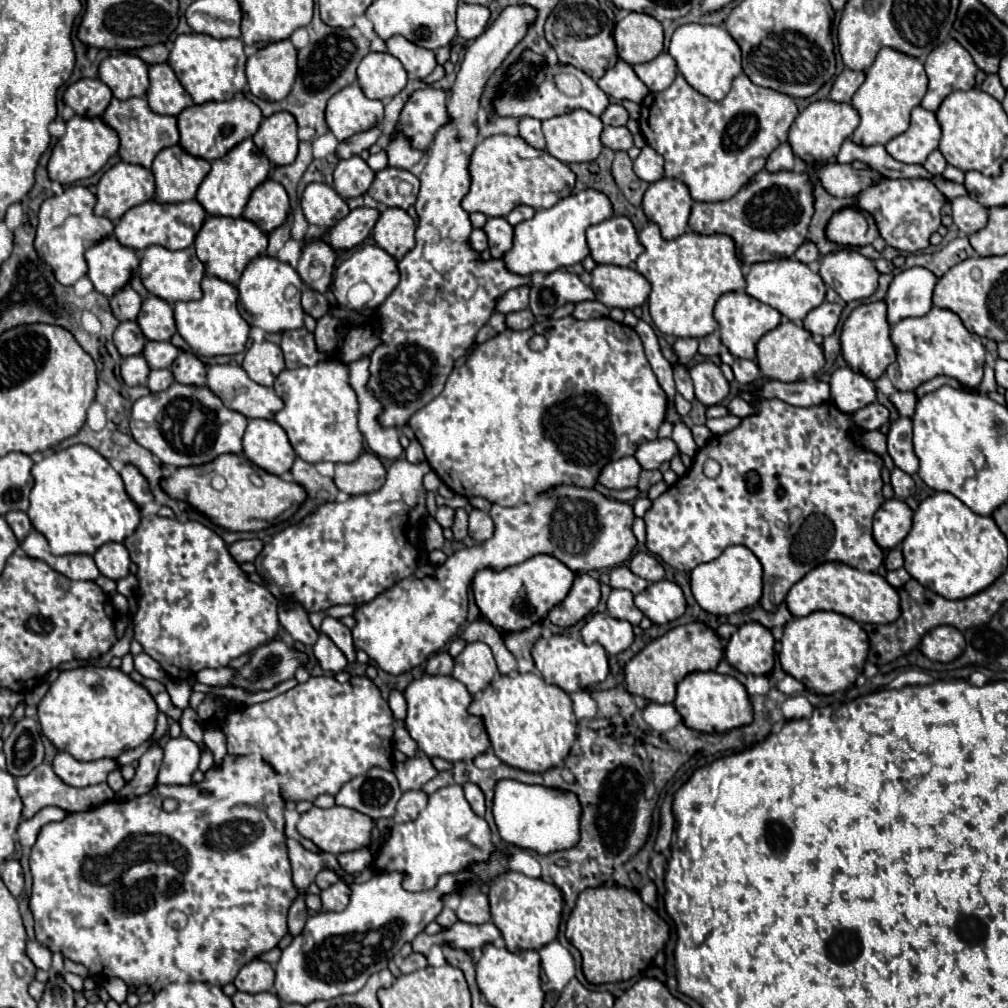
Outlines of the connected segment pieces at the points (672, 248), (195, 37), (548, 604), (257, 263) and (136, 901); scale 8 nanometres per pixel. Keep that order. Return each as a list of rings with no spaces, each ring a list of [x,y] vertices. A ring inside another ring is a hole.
[[[648,223],[640,231],[638,239],[644,245],[644,253],[636,259],[636,271],[640,275],[644,275],[652,287],[652,291],[648,295],[648,307],[650,307],[650,315],[652,315],[654,325],[664,335],[672,335],[672,337],[700,339],[704,335],[714,333],[718,329],[718,323],[712,317],[712,309],[714,309],[716,299],[728,291],[742,291],[746,287],[742,267],[736,257],[734,241],[728,235],[698,235],[692,231],[680,235],[672,241],[666,241],[666,239],[662,239],[660,229],[654,223]]]
[[[202,33],[178,35],[168,63],[196,105],[208,101],[228,101],[246,87],[246,55],[240,39],[214,39]]]
[[[534,555],[524,563],[502,571],[482,569],[474,575],[472,593],[476,605],[488,623],[504,631],[524,631],[542,621],[556,603],[562,603],[574,581],[574,573],[552,555]]]
[[[260,255],[248,263],[240,281],[236,283],[238,289],[238,311],[248,321],[250,327],[260,327],[266,333],[284,333],[292,329],[304,327],[304,311],[300,305],[300,291],[302,279],[288,263],[278,261],[276,257]],[[290,287],[296,287],[293,291]]]
[[[226,755],[222,767],[212,767],[204,773],[204,781],[196,785],[158,785],[148,795],[140,795],[132,801],[108,801],[92,811],[84,813],[70,813],[66,819],[48,823],[38,831],[36,843],[32,845],[30,853],[30,875],[32,875],[32,895],[30,895],[30,909],[34,915],[34,929],[36,941],[48,947],[52,953],[62,953],[64,957],[80,963],[88,969],[90,975],[98,977],[118,977],[128,987],[134,985],[148,985],[154,993],[162,991],[168,983],[188,983],[200,981],[210,983],[216,987],[224,987],[232,983],[238,975],[240,967],[256,959],[260,953],[266,953],[278,945],[278,941],[288,933],[286,915],[290,905],[296,899],[296,887],[292,885],[290,873],[290,859],[286,851],[284,839],[284,799],[278,787],[278,775],[260,755],[246,755],[246,757],[230,757]],[[172,797],[178,801],[176,811],[166,813],[162,801]],[[170,911],[182,911],[188,917],[186,927],[172,929],[166,923],[166,915]]]

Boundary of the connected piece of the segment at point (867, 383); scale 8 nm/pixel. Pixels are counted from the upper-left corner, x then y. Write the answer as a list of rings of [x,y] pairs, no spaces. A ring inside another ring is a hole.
[[[850,367],[836,369],[830,377],[832,401],[840,411],[854,413],[876,401],[876,389],[870,379],[854,373]]]

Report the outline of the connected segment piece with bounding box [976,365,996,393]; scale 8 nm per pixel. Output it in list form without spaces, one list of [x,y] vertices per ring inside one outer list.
[[[986,365],[986,369],[984,369],[984,379],[982,379],[982,383],[980,383],[976,389],[978,389],[980,393],[996,391],[996,381],[994,381],[994,371],[992,371],[992,367]]]

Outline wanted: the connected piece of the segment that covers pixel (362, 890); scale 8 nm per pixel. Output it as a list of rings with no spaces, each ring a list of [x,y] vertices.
[[[496,849],[488,861],[470,863],[464,871],[442,875],[434,889],[420,893],[410,893],[402,887],[402,871],[376,875],[366,883],[350,885],[350,903],[344,911],[316,913],[306,921],[304,931],[282,951],[276,965],[276,995],[284,1003],[308,1005],[318,999],[328,1001],[360,991],[372,973],[386,969],[388,961],[402,949],[402,945],[410,943],[440,915],[446,895],[460,895],[460,891],[478,881],[490,883],[492,877],[508,871],[508,867],[502,865],[504,859],[506,855]]]

